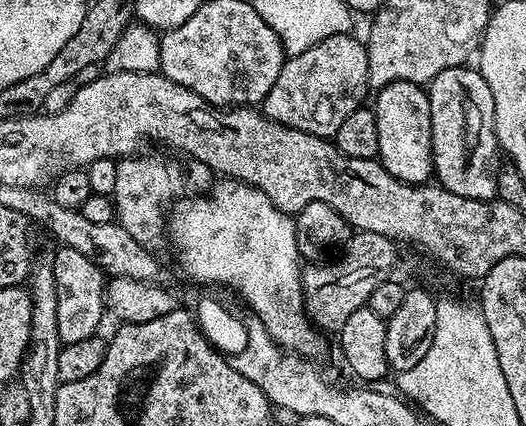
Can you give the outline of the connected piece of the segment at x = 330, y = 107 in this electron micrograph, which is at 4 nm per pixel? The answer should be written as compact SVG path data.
M350 32L328 36L307 51L287 57L286 63L280 68L280 76L276 76L276 84L272 84L272 92L268 92L266 99L260 103L262 113L288 128L296 128L300 132L308 132L327 140L333 139L340 124L344 124L345 118L360 109L363 105L362 97L368 93L367 43L361 37L358 39L353 36Z

